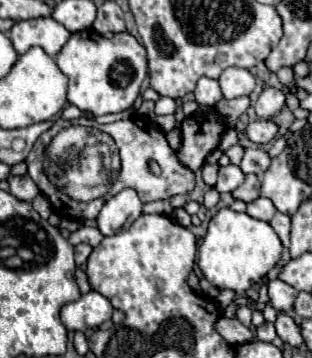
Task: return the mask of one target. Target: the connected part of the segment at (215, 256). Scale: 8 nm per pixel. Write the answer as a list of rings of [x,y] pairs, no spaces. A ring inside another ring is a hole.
[[[224,207],[208,223],[208,233],[198,247],[198,267],[218,289],[234,289],[244,293],[278,263],[280,253],[282,241],[266,221],[252,219],[248,213],[236,213]]]

